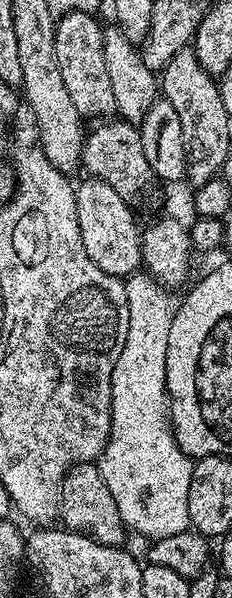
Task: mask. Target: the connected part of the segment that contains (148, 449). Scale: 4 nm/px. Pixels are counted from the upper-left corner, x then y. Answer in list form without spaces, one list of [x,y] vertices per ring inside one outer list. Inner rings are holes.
[[[143,287],[128,290],[127,304],[131,327],[111,378],[111,439],[97,466],[117,501],[126,530],[154,541],[191,527],[189,481],[195,465],[177,445],[169,418],[165,357],[175,307]]]

